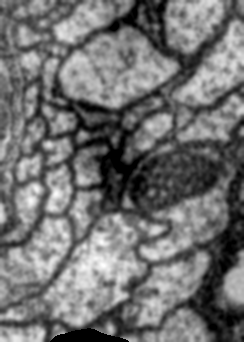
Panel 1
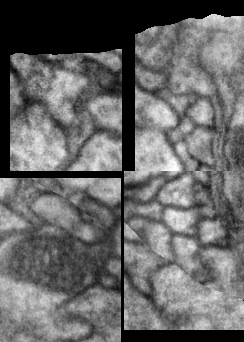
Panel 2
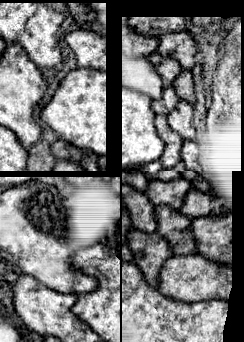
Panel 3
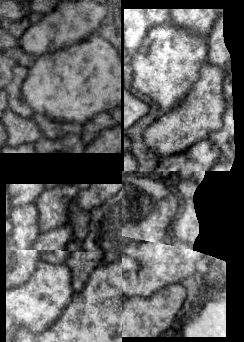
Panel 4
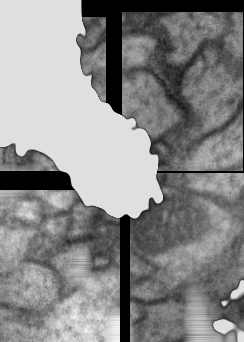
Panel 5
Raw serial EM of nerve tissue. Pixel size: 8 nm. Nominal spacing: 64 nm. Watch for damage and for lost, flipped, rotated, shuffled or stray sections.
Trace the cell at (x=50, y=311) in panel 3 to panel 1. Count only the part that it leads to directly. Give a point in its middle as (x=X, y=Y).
(x=170, y=285)

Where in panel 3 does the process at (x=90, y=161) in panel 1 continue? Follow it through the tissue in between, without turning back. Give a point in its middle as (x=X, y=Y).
(x=140, y=212)

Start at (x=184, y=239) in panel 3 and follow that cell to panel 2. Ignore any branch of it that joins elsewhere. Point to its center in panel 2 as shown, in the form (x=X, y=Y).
(x=185, y=250)

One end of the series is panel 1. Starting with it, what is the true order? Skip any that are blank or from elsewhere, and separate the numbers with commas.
1, 4, 2, 5, 3

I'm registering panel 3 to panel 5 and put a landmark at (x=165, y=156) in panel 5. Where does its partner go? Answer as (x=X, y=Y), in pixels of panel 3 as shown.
(x=52, y=154)

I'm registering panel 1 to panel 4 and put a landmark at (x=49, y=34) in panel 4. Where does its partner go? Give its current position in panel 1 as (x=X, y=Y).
(x=80, y=24)

